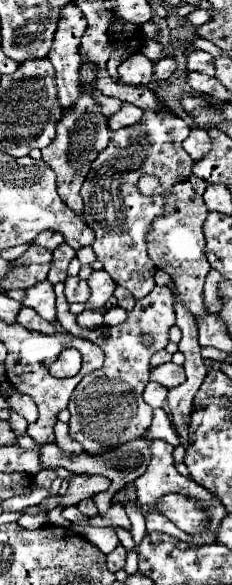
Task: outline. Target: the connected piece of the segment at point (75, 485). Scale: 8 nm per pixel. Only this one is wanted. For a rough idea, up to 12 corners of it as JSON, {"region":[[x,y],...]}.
{"region":[[72,476],[68,494],[48,500],[46,510],[34,506],[26,514],[46,514],[58,504],[76,506],[82,498],[108,490],[104,476]]}

